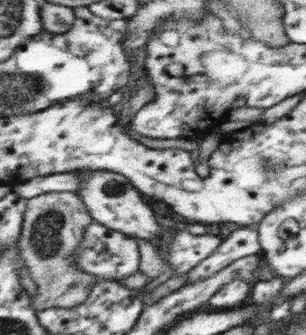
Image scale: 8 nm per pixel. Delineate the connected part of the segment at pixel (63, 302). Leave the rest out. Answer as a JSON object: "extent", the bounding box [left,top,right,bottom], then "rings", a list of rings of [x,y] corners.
{"extent":[19,192,105,313],"rings":[[[52,192],[29,200],[27,220],[24,224],[23,236],[19,245],[22,248],[22,255],[27,267],[32,273],[32,278],[39,285],[39,292],[33,298],[36,312],[40,313],[48,308],[68,308],[82,305],[90,297],[94,285],[98,285],[100,281],[105,280],[102,276],[82,270],[76,264],[76,261],[79,261],[80,245],[85,241],[84,237],[86,236],[88,227],[95,220],[94,216],[90,213],[90,207],[88,207],[88,204],[86,204],[80,193]]]}

